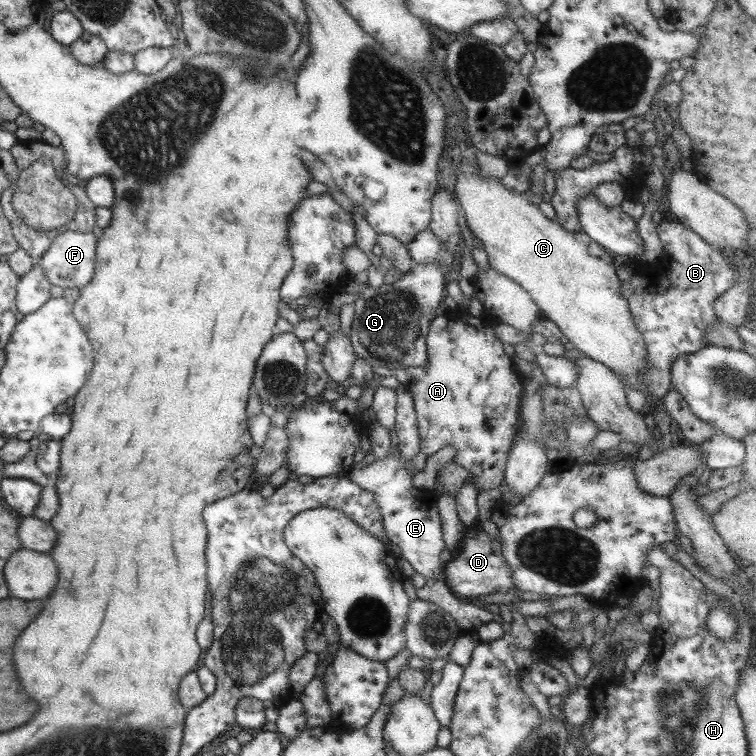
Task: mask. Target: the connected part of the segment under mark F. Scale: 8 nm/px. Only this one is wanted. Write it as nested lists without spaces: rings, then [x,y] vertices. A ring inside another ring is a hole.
[[[63,230],[37,264],[53,286],[62,289],[85,286],[95,269],[96,238],[92,233]]]

